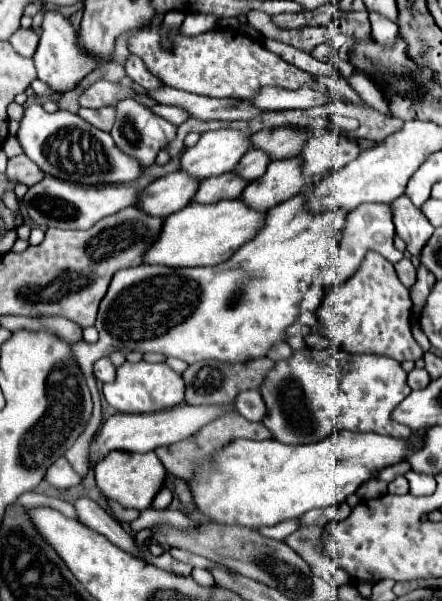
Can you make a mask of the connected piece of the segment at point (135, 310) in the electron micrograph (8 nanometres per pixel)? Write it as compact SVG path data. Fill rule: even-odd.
M303 194L281 202L265 214L263 226L253 240L243 244L227 262L217 266L199 266L199 268L167 268L167 266L135 266L119 270L111 286L101 300L95 328L99 330L99 342L87 344L79 340L71 344L73 358L81 372L85 374L87 386L91 392L93 412L87 428L65 453L72 468L83 478L88 473L89 444L102 421L102 406L97 380L93 374L93 364L107 352L161 352L165 356L181 358L189 364L199 360L221 360L221 362L245 362L249 358L261 358L275 344L285 340L285 328L291 326L299 314L299 302L311 282L321 278L321 272L329 272L337 264L337 238L347 226L351 212L333 210L325 214L311 214L303 208Z

